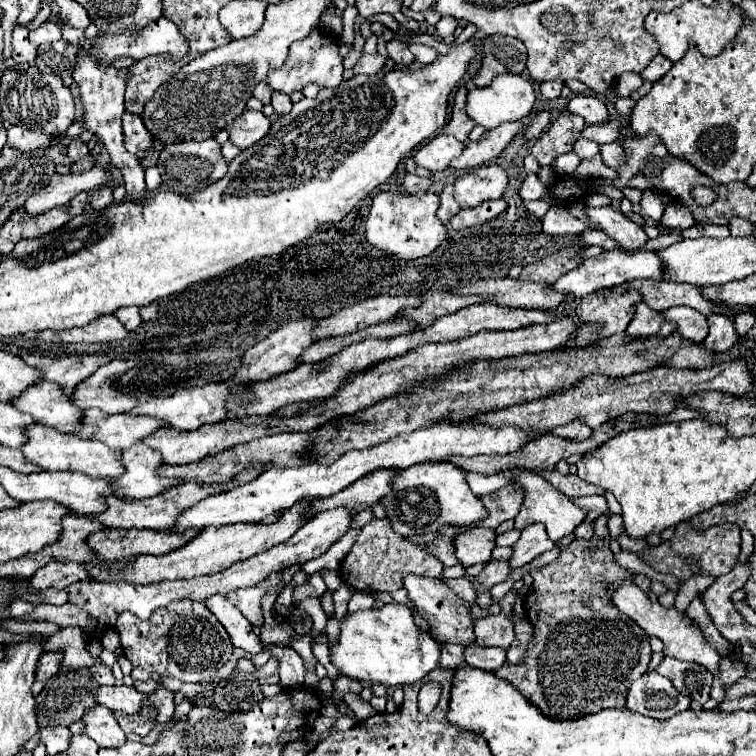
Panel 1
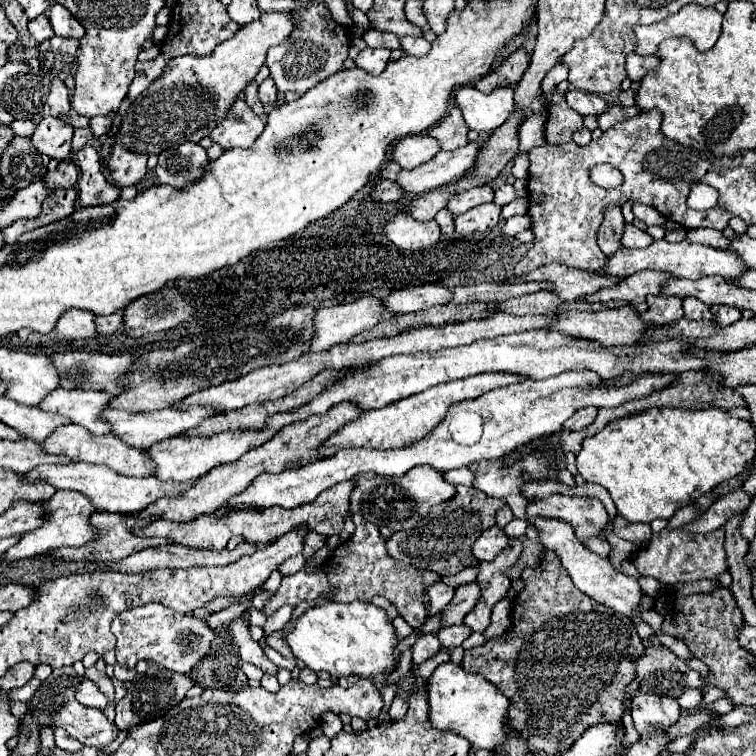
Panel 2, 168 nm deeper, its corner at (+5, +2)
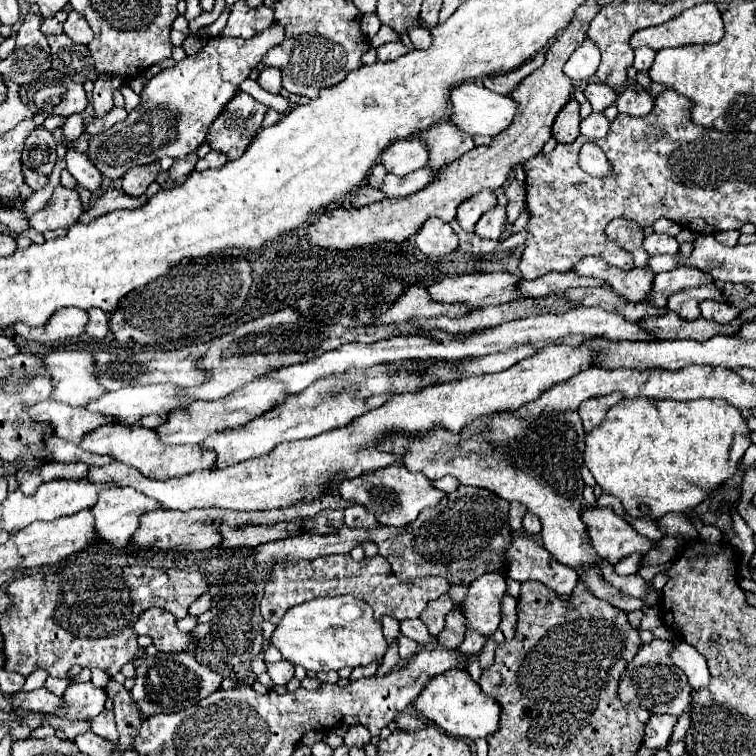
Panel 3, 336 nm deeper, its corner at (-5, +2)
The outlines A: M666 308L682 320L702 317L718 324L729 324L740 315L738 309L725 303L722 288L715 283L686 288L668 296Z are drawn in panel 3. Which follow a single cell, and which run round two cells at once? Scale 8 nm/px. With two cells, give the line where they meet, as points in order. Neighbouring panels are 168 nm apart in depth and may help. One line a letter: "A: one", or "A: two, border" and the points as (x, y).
A: two, border (723, 300), (704, 299), (698, 305), (701, 316)

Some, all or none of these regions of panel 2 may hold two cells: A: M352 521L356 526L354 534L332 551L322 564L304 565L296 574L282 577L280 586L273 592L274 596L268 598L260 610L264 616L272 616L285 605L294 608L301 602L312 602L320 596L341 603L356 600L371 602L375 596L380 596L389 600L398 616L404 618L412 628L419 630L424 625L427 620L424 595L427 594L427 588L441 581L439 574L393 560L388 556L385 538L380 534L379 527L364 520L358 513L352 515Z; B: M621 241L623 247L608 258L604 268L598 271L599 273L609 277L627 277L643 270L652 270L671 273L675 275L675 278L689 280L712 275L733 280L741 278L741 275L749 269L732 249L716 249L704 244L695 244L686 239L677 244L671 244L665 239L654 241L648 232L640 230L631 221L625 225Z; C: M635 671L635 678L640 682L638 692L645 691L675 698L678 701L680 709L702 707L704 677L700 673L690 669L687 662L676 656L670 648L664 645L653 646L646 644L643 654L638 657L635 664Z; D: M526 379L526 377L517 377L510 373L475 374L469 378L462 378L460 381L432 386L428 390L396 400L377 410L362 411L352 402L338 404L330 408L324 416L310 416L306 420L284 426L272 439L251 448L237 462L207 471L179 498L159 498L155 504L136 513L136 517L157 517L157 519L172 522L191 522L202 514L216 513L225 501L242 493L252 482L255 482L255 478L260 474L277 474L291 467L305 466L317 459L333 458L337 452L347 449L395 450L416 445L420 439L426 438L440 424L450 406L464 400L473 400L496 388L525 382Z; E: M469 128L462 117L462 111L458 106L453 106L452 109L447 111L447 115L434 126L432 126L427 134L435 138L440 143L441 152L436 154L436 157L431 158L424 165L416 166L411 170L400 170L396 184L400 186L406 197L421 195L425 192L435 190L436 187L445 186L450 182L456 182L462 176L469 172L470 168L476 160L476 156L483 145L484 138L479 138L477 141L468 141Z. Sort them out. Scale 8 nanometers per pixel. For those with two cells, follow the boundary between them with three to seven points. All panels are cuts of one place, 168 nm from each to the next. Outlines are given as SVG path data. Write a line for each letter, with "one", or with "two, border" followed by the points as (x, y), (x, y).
A: one
B: two, border (654, 242), (640, 248), (622, 247)
C: two, border (702, 689), (686, 688), (676, 698)
D: two, border (363, 411), (332, 433), (317, 448), (315, 454), (317, 458)
E: two, border (469, 142), (455, 149), (441, 151)

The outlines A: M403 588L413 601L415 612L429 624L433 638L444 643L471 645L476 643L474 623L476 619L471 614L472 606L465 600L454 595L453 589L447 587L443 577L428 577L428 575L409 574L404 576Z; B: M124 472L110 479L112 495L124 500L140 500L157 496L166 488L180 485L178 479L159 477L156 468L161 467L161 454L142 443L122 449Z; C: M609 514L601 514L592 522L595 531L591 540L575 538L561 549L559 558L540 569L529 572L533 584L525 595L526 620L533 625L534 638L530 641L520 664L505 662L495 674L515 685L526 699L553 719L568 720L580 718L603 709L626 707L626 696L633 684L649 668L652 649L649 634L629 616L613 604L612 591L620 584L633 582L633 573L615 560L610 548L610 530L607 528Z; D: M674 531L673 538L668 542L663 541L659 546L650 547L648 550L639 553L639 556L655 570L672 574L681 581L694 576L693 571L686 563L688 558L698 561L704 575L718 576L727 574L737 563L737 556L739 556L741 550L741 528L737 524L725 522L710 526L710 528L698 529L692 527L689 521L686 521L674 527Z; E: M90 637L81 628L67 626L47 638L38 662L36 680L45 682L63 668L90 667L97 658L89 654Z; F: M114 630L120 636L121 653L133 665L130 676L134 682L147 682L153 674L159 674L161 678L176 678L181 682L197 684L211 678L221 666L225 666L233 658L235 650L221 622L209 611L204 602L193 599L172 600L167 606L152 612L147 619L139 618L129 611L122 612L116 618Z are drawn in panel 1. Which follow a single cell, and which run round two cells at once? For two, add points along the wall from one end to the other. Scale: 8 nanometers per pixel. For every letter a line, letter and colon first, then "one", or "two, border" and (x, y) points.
A: one
B: one
C: one
D: one
E: two, border (44, 651), (59, 650), (62, 653), (60, 669)
F: one

